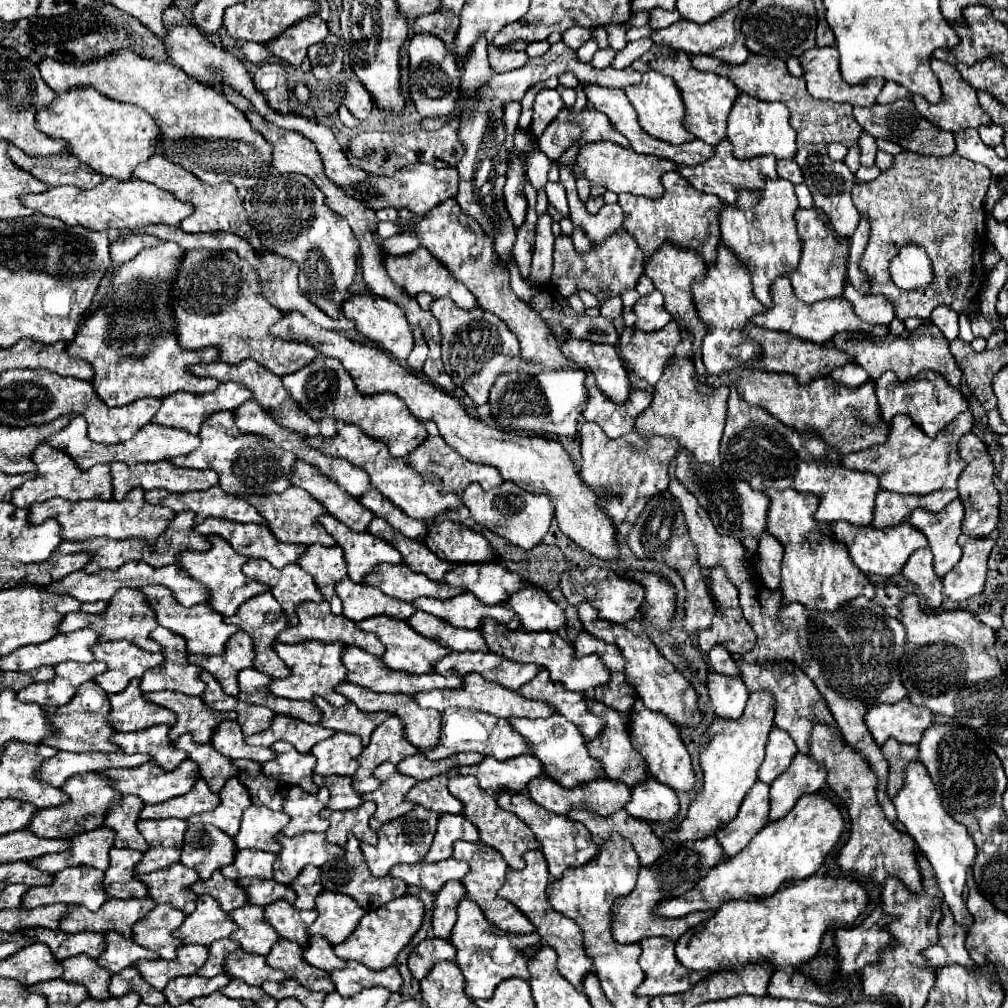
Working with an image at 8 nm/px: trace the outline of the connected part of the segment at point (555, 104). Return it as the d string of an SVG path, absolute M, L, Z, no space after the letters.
M542 88L536 94L536 102L534 102L534 116L532 116L532 124L530 124L530 134L534 138L540 138L542 132L548 128L548 124L558 116L558 112L564 108L564 102L560 98L560 94L556 90L550 88Z

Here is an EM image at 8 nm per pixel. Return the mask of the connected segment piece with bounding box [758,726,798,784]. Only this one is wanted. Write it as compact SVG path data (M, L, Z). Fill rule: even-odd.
M774 726L770 732L770 740L766 746L766 758L762 762L758 778L770 784L776 776L780 776L790 766L796 754L798 754L798 748L794 746L794 740L784 730L778 730Z

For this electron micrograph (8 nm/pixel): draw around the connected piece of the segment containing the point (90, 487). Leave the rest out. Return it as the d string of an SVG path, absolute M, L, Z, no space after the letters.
M42 444L38 446L38 450L34 450L32 454L34 464L38 466L38 476L32 480L26 480L18 490L14 490L12 494L12 504L18 508L30 508L36 502L44 502L50 498L64 498L64 500L92 500L92 498L100 498L100 500L112 500L112 480L110 480L110 464L96 464L90 470L80 470L76 466L76 462L58 448L52 448L50 444Z

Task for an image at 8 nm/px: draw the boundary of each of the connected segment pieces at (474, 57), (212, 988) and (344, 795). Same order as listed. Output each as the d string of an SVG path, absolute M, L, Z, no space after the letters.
M478 38L474 50L466 56L464 74L462 74L462 92L476 92L482 84L492 78L492 70L486 56L486 38Z
M218 974L214 978L202 978L202 976L180 976L168 982L164 994L166 1000L170 1000L170 1006L180 1006L184 1002L190 1002L198 996L208 996L220 988L224 988L230 982L228 974Z
M314 776L314 782L330 790L330 802L328 802L330 810L348 810L362 804L362 796L352 788L350 776L330 776L330 778Z

